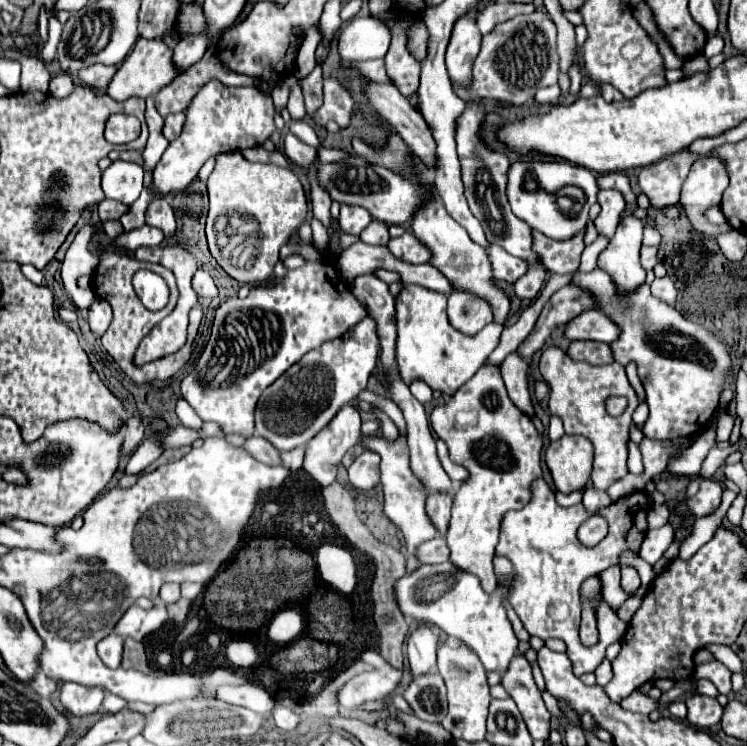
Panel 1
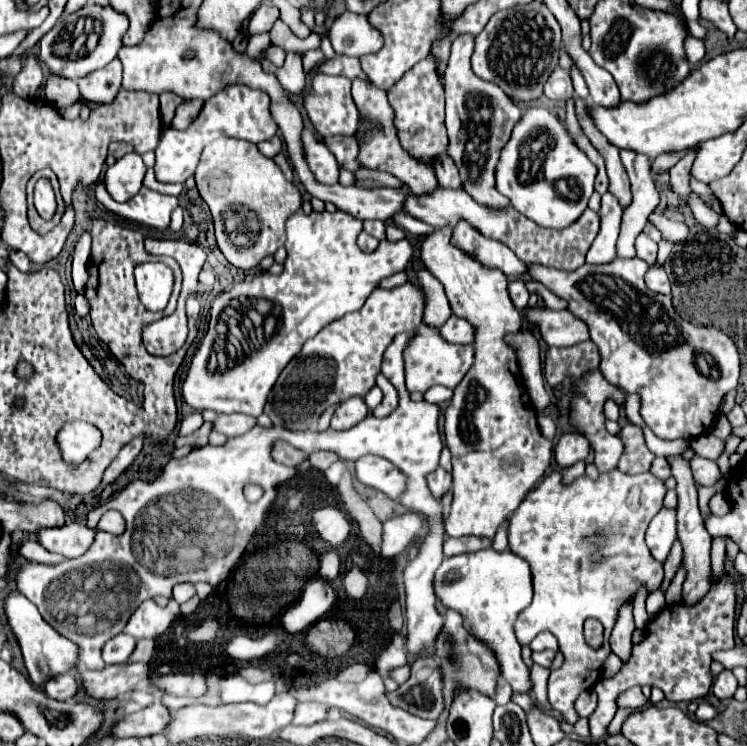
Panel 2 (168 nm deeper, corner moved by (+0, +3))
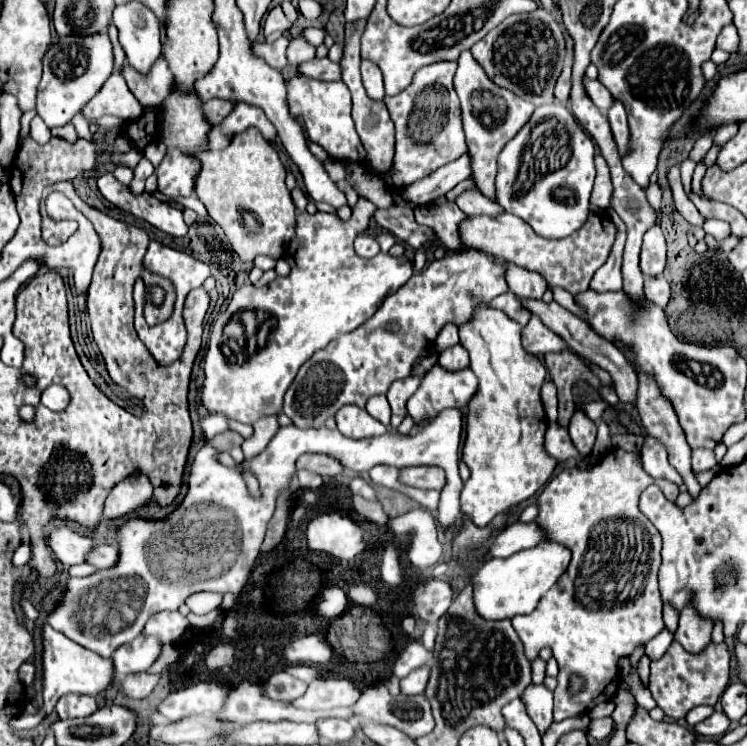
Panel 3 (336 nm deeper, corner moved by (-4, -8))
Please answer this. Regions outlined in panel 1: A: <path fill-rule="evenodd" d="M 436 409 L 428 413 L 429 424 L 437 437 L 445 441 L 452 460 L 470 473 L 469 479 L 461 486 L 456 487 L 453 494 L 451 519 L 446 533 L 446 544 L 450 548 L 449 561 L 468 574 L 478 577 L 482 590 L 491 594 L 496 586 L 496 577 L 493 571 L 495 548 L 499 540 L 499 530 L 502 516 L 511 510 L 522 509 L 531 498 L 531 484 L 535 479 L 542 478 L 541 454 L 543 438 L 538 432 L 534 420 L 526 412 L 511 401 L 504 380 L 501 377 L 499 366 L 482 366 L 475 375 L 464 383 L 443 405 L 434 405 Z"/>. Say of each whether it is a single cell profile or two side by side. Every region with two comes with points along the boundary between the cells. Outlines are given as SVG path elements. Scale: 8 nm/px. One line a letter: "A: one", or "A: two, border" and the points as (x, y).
A: one

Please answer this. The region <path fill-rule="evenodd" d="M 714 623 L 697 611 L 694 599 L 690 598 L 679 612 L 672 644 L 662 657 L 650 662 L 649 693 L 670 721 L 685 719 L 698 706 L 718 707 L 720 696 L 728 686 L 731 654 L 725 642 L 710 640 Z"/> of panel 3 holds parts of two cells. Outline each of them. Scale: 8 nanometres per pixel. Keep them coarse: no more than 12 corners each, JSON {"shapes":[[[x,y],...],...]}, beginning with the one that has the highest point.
{"shapes":[[[694,599],[679,612],[674,640],[688,652],[711,642],[715,621]],[[672,640],[650,662],[649,693],[670,721],[718,707],[728,645]]]}

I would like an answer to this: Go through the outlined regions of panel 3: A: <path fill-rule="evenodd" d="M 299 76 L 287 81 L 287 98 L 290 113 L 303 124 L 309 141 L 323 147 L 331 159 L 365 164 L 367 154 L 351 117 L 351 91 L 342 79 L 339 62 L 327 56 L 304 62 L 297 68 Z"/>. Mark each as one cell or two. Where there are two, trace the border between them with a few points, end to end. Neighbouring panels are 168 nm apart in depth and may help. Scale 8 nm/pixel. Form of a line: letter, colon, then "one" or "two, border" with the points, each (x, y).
A: two, border (300, 75), (304, 74), (319, 80), (340, 81)

